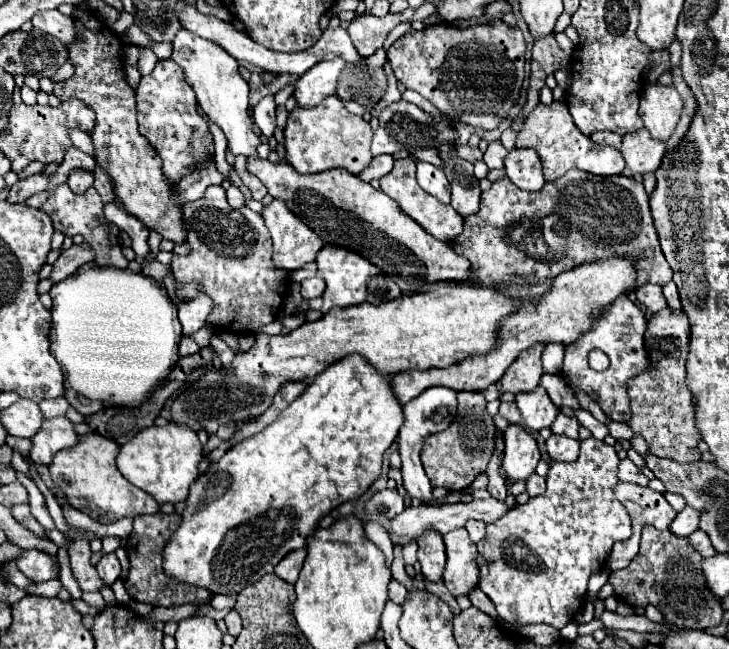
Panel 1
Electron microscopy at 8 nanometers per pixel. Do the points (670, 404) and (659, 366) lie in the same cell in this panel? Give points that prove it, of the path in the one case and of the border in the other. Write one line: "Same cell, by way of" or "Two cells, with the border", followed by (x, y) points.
Same cell, by way of (668, 385)

